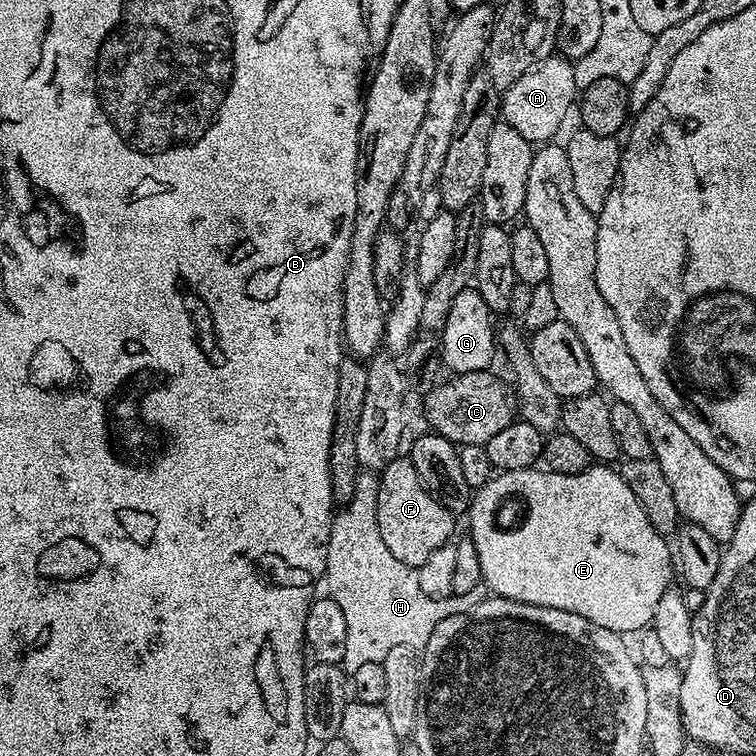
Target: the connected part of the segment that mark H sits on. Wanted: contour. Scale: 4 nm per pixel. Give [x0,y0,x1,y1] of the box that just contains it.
[323,470,438,670]

